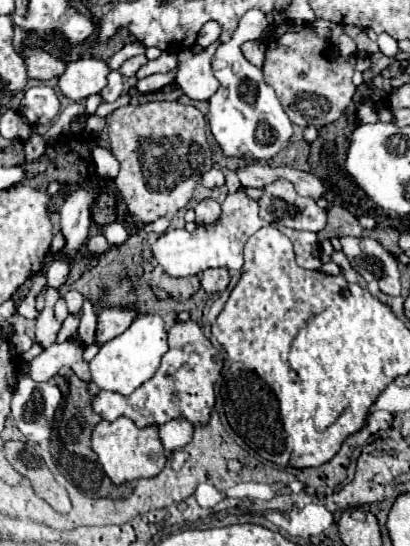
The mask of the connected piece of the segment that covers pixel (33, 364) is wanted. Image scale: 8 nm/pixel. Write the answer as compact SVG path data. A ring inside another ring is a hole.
M67 340L63 344L53 344L51 348L43 350L39 356L35 356L29 362L27 376L33 378L35 382L47 382L63 366L71 368L81 380L91 380L89 364L83 360L83 348L79 344L75 344L73 340Z

